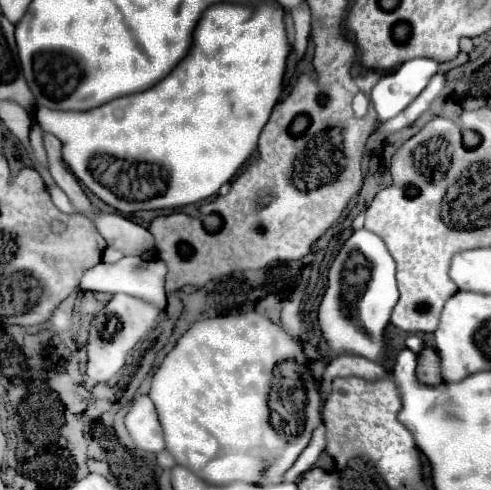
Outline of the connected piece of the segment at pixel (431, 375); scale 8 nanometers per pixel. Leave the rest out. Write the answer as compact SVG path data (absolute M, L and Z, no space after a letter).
M423 347L423 351L419 353L419 367L417 367L417 375L423 383L427 385L439 385L443 379L439 377L439 357L433 349Z

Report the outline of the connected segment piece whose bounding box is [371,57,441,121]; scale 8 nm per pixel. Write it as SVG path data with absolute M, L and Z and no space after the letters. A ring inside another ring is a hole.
M419 57L403 63L393 73L387 73L371 91L371 103L381 121L401 113L439 71L439 61Z

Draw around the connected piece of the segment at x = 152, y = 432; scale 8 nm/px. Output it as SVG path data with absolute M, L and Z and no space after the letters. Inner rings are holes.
M139 395L133 401L125 417L125 425L139 449L151 451L151 453L159 453L165 449L163 429L161 429L155 405L149 399L149 395Z

